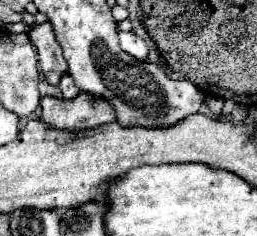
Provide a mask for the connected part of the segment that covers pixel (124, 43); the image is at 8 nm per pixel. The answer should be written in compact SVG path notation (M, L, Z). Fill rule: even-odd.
M119 32L119 42L121 42L121 48L123 48L125 52L129 52L131 56L135 56L137 60L147 60L149 48L147 48L147 44L143 42L143 38L139 38L137 34Z

